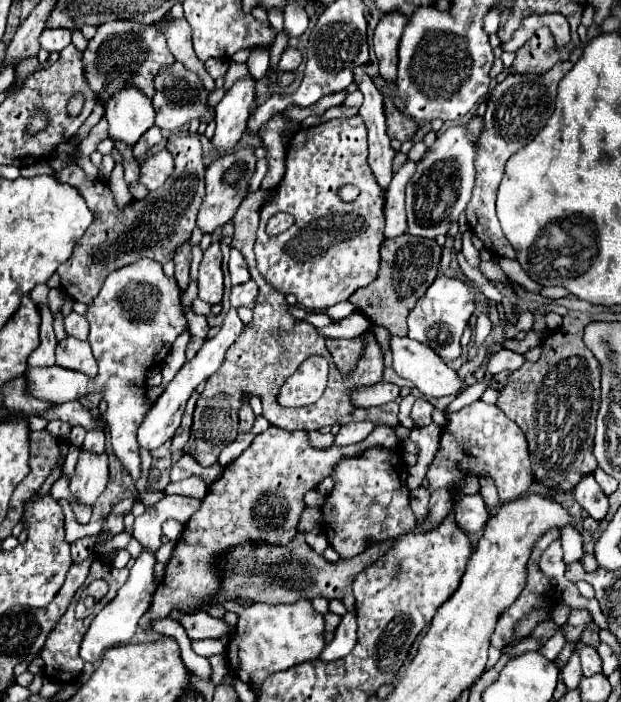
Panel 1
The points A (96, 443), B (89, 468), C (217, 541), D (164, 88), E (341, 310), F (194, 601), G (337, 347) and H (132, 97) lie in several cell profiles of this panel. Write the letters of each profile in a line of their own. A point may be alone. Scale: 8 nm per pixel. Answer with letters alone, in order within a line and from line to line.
A
B
C F
D
E
G
H

